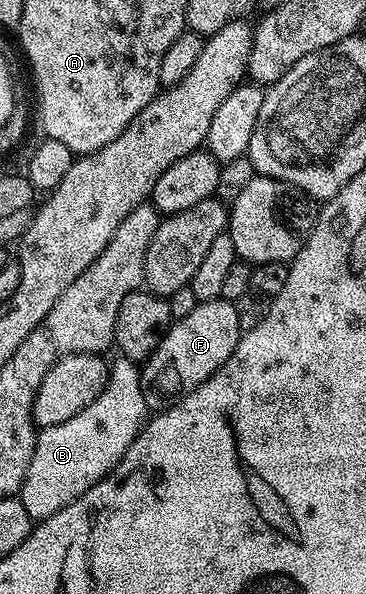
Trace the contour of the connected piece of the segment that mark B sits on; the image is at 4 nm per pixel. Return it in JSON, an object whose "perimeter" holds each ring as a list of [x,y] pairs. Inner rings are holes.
{"perimeter":[[[124,355],[118,358],[117,362],[109,365],[105,389],[99,399],[91,403],[91,407],[83,407],[83,411],[67,419],[67,423],[38,432],[35,451],[19,494],[23,507],[27,507],[27,515],[35,523],[46,521],[95,487],[95,483],[108,477],[109,472],[123,459],[127,447],[141,432],[147,420],[141,371],[138,362]]]}

